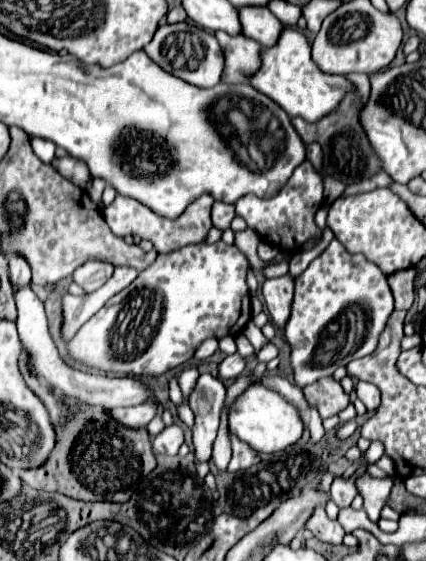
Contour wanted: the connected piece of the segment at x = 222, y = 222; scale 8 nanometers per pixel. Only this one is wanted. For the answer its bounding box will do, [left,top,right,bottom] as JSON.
[211,201,235,231]

